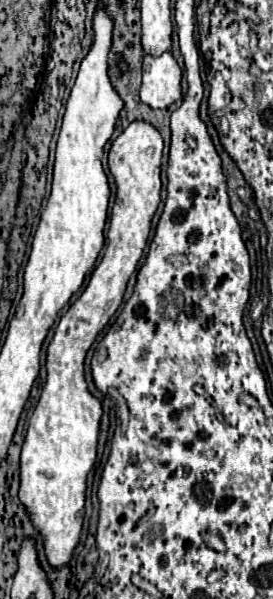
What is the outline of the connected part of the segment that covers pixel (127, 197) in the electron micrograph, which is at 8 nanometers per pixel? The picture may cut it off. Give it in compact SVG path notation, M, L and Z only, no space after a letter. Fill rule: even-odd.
M146 121L130 123L112 143L108 167L116 181L116 201L112 207L108 245L102 261L90 275L82 295L70 305L54 329L46 351L48 379L40 401L30 417L20 457L18 499L30 523L42 535L46 559L54 571L64 569L82 535L88 473L96 463L102 403L88 391L84 379L84 359L110 317L122 303L126 283L134 273L150 237L152 217L160 205L160 165L164 141Z

